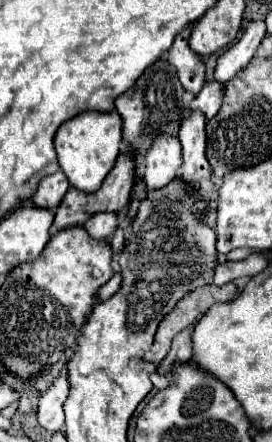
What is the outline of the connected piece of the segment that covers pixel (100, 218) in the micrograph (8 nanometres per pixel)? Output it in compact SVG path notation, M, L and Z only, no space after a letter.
M94 214L94 218L90 218L84 224L84 228L92 234L92 238L106 240L106 242L110 242L116 226L118 226L116 214Z

